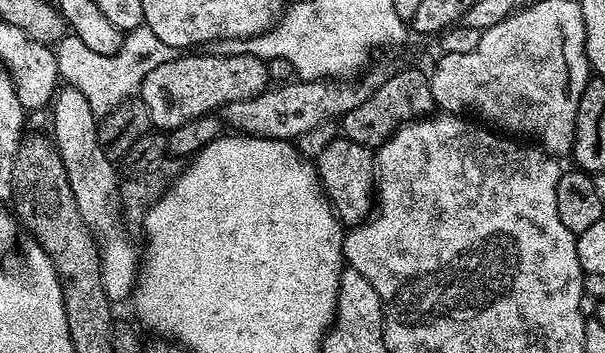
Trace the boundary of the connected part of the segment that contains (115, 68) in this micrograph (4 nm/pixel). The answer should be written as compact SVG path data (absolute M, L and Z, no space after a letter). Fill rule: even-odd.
M145 26L125 33L120 50L112 54L98 54L96 50L90 50L73 34L67 35L57 45L56 52L59 77L64 80L74 76L78 84L90 84L90 88L84 92L90 92L89 100L94 100L93 108L110 109L133 97L141 89L144 78L148 78L156 66L164 66L164 62L173 60L176 55L175 49L156 38L156 34L152 34L152 30Z

